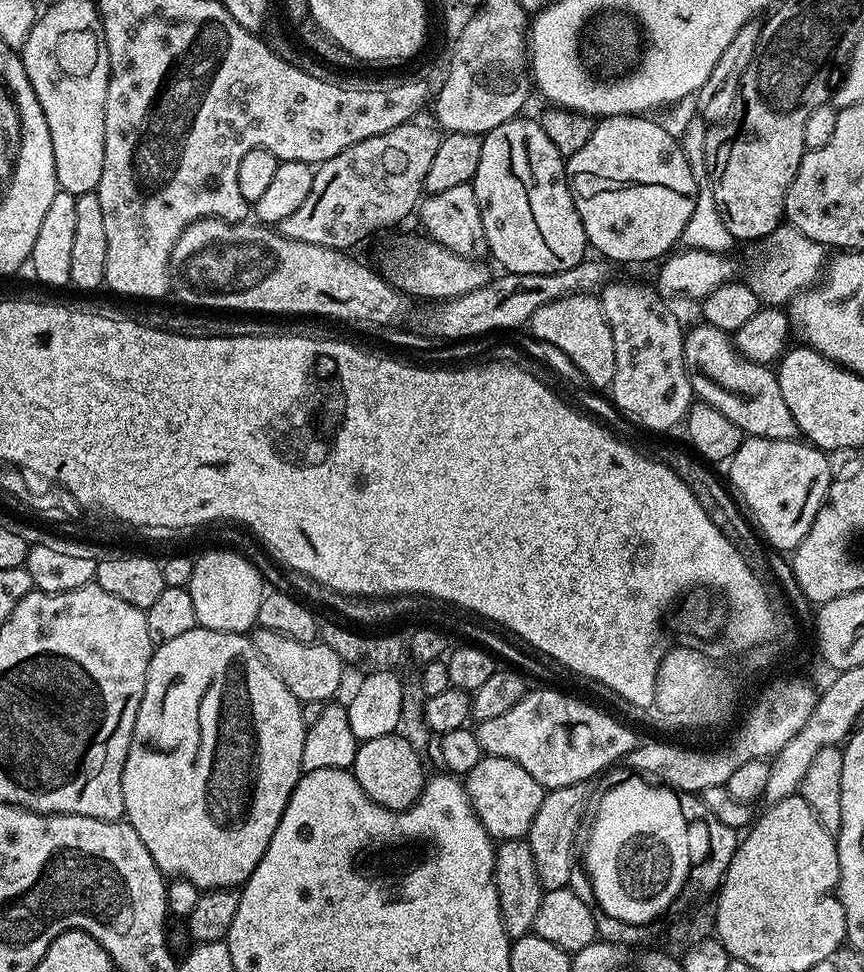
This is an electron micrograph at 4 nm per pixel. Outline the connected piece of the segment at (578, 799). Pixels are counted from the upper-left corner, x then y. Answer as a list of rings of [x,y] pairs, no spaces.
[[[587,783],[562,786],[545,791],[542,806],[534,814],[534,822],[527,834],[530,854],[534,854],[534,866],[541,889],[567,888],[572,876],[572,851],[576,848],[576,835],[584,820],[584,807],[588,804]]]

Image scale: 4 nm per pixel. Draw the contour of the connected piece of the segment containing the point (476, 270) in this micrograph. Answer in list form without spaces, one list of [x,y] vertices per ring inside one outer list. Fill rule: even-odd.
[[[427,238],[404,240],[396,244],[385,254],[383,275],[392,287],[400,289],[405,296],[431,302],[448,301],[460,295],[470,294],[488,284],[490,274],[483,259],[471,260],[462,254],[454,254],[449,248],[443,248],[436,241]],[[417,296],[417,297],[416,297]]]

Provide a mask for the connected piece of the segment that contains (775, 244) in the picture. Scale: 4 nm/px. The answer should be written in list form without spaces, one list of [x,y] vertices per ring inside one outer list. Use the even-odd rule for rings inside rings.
[[[781,226],[763,241],[762,247],[768,253],[765,254],[765,264],[761,268],[753,270],[746,276],[746,282],[754,290],[764,306],[784,306],[797,296],[803,289],[813,287],[821,279],[826,267],[825,245],[806,238],[797,228]]]

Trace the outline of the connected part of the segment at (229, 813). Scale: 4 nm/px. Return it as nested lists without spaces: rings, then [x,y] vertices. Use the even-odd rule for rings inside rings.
[[[197,626],[194,630],[186,630],[186,634],[181,634],[179,638],[155,645],[150,666],[146,670],[146,690],[138,706],[130,750],[126,754],[126,766],[122,770],[122,798],[126,823],[138,830],[138,838],[142,838],[146,850],[150,850],[150,858],[154,858],[165,877],[189,880],[199,890],[236,890],[248,883],[250,874],[254,874],[254,866],[262,862],[262,854],[266,854],[266,846],[270,846],[270,838],[274,838],[274,830],[278,830],[278,822],[282,822],[286,802],[290,802],[294,786],[302,775],[302,746],[306,725],[300,705],[301,701],[290,694],[286,682],[274,674],[272,667],[260,657],[245,633]]]

